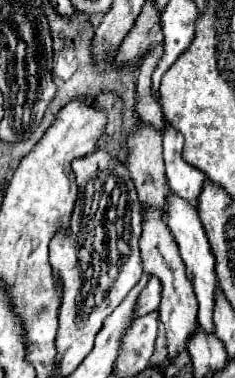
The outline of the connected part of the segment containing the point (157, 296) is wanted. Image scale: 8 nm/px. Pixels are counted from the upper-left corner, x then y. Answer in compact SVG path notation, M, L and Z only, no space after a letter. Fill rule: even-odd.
M155 276L149 280L147 288L139 294L139 300L137 300L137 308L135 308L135 316L145 316L153 310L159 308L159 300L161 300L161 290L163 286L159 284L159 280L155 280Z

